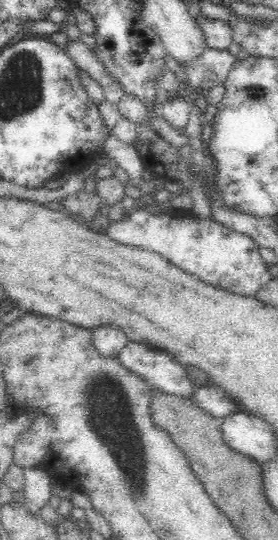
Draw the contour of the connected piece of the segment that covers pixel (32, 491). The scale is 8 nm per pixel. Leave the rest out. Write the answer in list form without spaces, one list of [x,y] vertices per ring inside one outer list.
[[[24,469],[25,482],[21,491],[25,492],[25,503],[29,513],[39,515],[40,509],[51,497],[50,479],[41,469]]]

